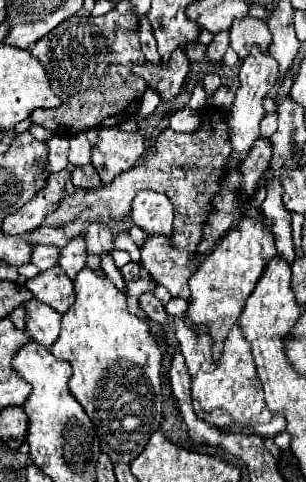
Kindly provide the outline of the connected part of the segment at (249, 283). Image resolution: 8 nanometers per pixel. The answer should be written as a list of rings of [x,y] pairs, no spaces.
[[[245,216],[241,218],[239,226],[229,230],[227,236],[221,240],[221,244],[215,246],[211,256],[207,256],[199,270],[191,276],[191,302],[185,316],[193,318],[193,322],[209,326],[209,334],[213,338],[213,358],[221,356],[225,338],[231,330],[231,326],[237,322],[239,314],[243,312],[243,306],[247,298],[251,296],[257,280],[261,278],[265,266],[275,256],[275,238],[267,230],[261,218]]]

